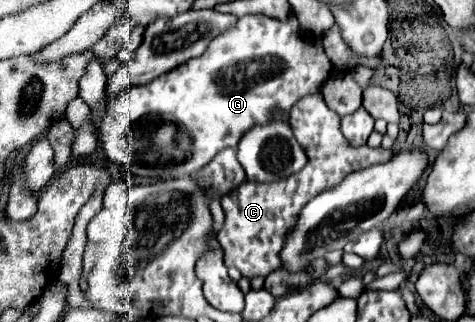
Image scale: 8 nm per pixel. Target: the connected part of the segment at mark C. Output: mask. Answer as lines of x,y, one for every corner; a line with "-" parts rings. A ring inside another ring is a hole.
309,94
299,98
291,108
291,128
294,136
303,144
309,162
307,166
279,182
243,182
235,190
221,198
221,206
225,212
225,224
217,234
225,250
227,268
237,268
245,278
267,276
279,268
279,248
283,248
283,236
295,226
295,220
311,198
319,192
333,188
348,174
363,170
374,164
383,164
391,159
393,153
379,146
369,148
368,145
352,147
340,129
341,118
337,112
325,106
321,94

